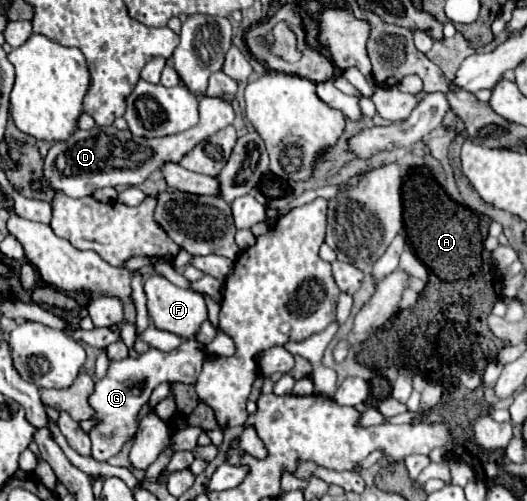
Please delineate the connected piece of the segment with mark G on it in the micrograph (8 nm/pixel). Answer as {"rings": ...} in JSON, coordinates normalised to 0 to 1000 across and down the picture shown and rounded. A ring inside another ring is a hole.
{"rings":[[[357,677],[338,697],[326,701],[285,697],[281,705],[269,705],[262,717],[239,713],[231,721],[213,721],[201,752],[182,760],[178,784],[171,788],[171,808],[182,820],[178,832],[190,832],[190,848],[182,848],[182,856],[175,856],[171,864],[175,916],[205,920],[213,908],[220,908],[231,896],[231,888],[258,864],[262,820],[285,796],[288,776],[311,760],[353,768],[372,764],[387,717],[391,717],[391,693],[380,681]]]}

